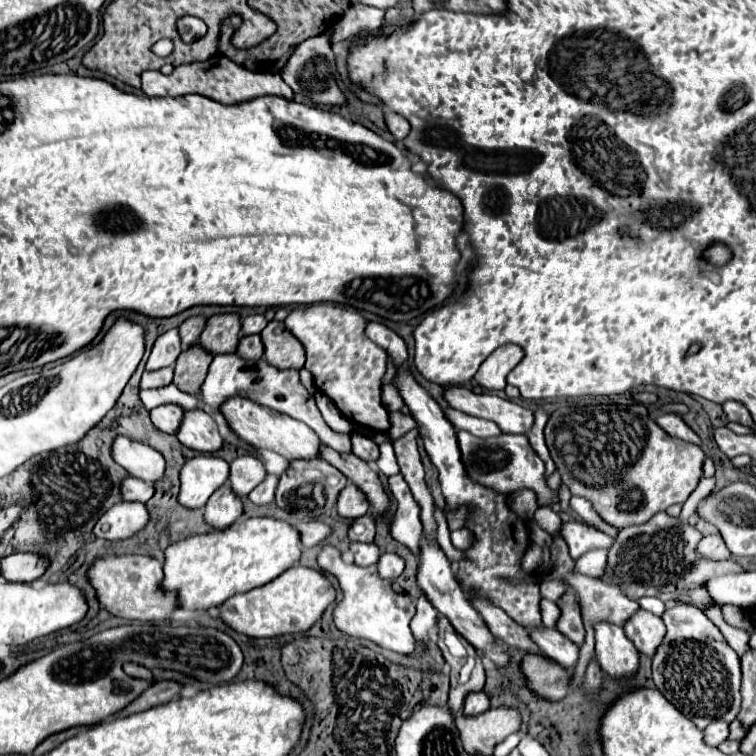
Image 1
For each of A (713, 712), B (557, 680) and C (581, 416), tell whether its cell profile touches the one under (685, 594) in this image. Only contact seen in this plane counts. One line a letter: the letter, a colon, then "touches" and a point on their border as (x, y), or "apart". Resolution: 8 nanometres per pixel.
A: touches (691, 604)
B: apart
C: touches (642, 523)

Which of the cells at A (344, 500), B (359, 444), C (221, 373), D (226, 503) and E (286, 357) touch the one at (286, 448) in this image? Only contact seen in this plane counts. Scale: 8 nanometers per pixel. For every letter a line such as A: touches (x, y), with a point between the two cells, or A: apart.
A: apart
B: apart
C: touches (276, 411)
D: apart
E: apart

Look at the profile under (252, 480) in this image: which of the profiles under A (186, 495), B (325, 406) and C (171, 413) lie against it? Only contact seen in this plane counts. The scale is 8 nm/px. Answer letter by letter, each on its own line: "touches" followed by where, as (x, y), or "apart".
A: touches (229, 471)
B: apart
C: apart

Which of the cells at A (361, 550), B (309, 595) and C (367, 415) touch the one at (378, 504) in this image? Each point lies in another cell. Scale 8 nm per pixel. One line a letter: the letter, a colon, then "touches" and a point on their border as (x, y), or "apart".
A: apart
B: apart
C: apart

